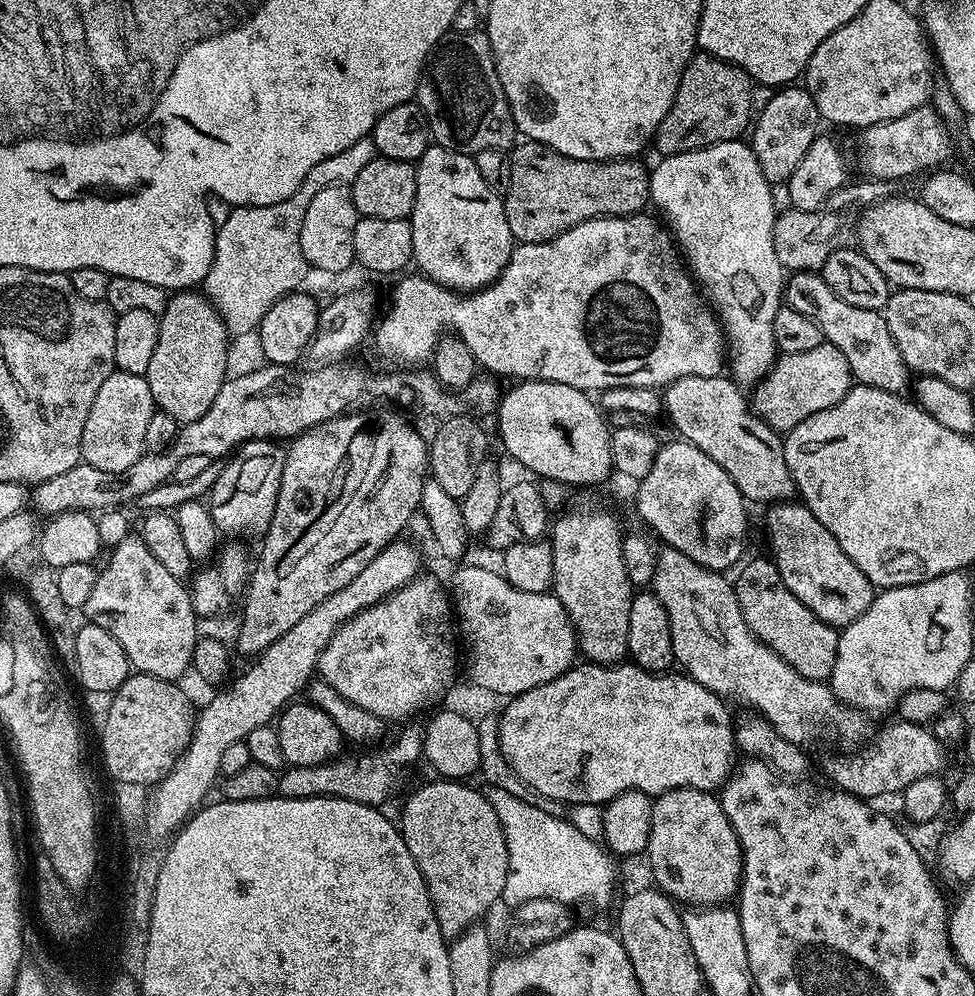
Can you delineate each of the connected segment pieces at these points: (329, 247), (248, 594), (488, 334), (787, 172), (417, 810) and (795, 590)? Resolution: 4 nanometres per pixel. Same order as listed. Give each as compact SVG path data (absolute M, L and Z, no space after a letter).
M335 184L326 186L326 190L318 190L310 201L306 210L306 218L302 218L300 231L300 245L306 262L313 269L320 272L344 272L353 267L354 254L354 226L358 213L352 201L352 190L349 185Z
M352 410L347 414L341 414L335 420L322 420L319 424L302 433L301 436L295 437L287 445L278 498L272 511L272 521L268 523L267 529L263 533L264 545L260 548L260 561L257 564L255 561L250 572L250 583L242 597L244 617L240 620L240 633L236 636L237 649L235 648L235 651L237 653L240 651L242 655L248 656L247 658L255 658L260 653L265 652L278 638L282 638L282 634L286 634L286 630L290 630L290 626L294 626L294 622L302 622L302 618L306 618L306 614L310 614L310 610L314 610L314 606L318 606L318 602L326 602L326 598L330 598L330 594L335 594L337 590L342 590L342 586L347 586L353 578L358 578L358 574L362 574L362 570L366 570L369 562L386 545L392 543L403 533L400 531L411 522L412 515L417 515L424 482L430 476L428 466L429 441L425 437L423 440L419 430L406 417L399 416L396 412L356 411Z
M648 214L635 216L595 216L593 220L582 222L562 234L558 238L538 242L537 244L517 243L512 249L508 265L502 270L502 274L493 284L486 288L479 288L477 292L463 293L453 292L450 288L443 288L438 282L423 274L408 276L404 274L392 288L392 301L388 309L375 321L374 331L370 341L376 347L376 352L384 360L389 360L392 366L420 366L423 362L431 361L436 353L438 342L445 334L455 334L466 344L470 354L474 354L477 365L484 368L485 373L493 377L516 376L517 381L525 380L549 380L550 382L562 382L566 386L574 386L589 394L599 394L605 388L614 386L646 386L657 390L672 384L678 378L687 376L701 376L710 378L719 376L726 368L726 341L720 327L720 321L713 309L706 303L701 289L694 283L673 237L659 223L648 217Z
M784 86L769 96L772 97L765 102L761 112L759 109L751 125L750 143L754 158L758 158L758 166L762 166L762 174L773 185L779 186L790 179L798 162L802 162L806 150L810 150L810 146L816 141L816 127L821 127L822 121L818 106L814 106L814 98L803 86Z
M432 778L429 784L424 784L409 794L408 801L400 812L400 820L398 819L400 836L406 842L406 850L410 850L426 882L438 926L449 942L461 936L471 924L477 923L487 908L495 906L496 900L498 904L503 897L508 877L506 834L502 834L498 814L494 814L494 806L490 806L487 795L468 784L471 783Z
M777 502L767 509L764 516L764 532L768 535L770 559L776 565L780 580L822 622L832 628L843 630L847 624L866 614L877 589L846 558L846 550L838 546L834 534L814 518L814 514L803 502Z

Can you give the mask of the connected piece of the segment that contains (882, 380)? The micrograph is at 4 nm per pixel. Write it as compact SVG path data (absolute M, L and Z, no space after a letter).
M794 272L787 277L786 304L787 307L806 314L806 318L818 325L825 341L838 346L838 350L846 354L846 362L850 362L852 378L856 384L874 386L878 390L897 394L907 393L907 388L909 391L910 370L894 338L890 338L890 330L883 315L877 309L850 306L850 302L838 298L838 294L826 286L823 275L815 272Z

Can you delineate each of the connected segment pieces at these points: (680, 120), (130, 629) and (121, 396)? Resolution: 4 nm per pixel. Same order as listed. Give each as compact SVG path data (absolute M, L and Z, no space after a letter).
M707 54L693 55L680 79L678 94L658 126L654 148L656 144L659 155L665 157L743 137L754 116L752 88L754 82L743 68Z
M138 534L124 538L109 556L108 565L99 569L90 598L86 598L83 615L118 638L118 646L126 650L135 671L179 681L179 676L191 669L198 639L198 617L189 589L146 550L146 542Z
M114 370L102 382L83 426L80 447L83 463L110 473L129 469L145 451L146 429L155 411L147 377Z

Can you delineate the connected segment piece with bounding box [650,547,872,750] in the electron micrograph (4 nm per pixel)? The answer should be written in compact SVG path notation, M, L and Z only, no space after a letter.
M665 547L659 553L650 588L656 593L662 606L666 606L675 663L681 664L686 675L694 682L706 686L708 692L728 702L737 700L738 703L745 704L748 707L745 709L763 716L775 732L782 734L782 738L794 742L802 749L812 750L815 744L829 744L832 747L829 749L832 750L852 750L855 749L852 748L855 744L863 745L863 740L872 732L868 725L869 717L857 708L850 708L841 702L827 683L798 674L794 666L790 666L777 652L770 650L770 646L762 643L750 630L738 606L735 587L728 578L727 575L698 566L698 562L686 558L686 554L673 548Z

